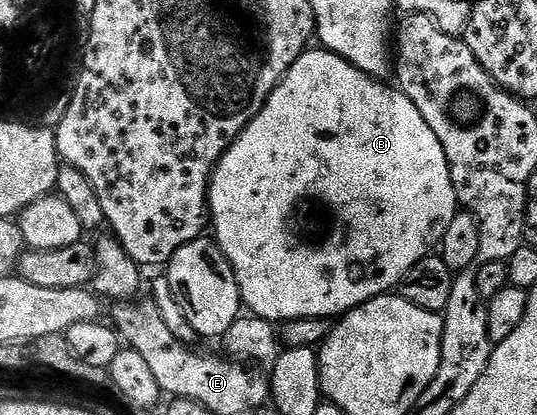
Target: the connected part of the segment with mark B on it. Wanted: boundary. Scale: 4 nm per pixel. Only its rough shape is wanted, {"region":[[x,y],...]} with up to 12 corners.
{"region":[[308,49],[219,158],[242,306],[394,292],[460,210],[417,105]]}

